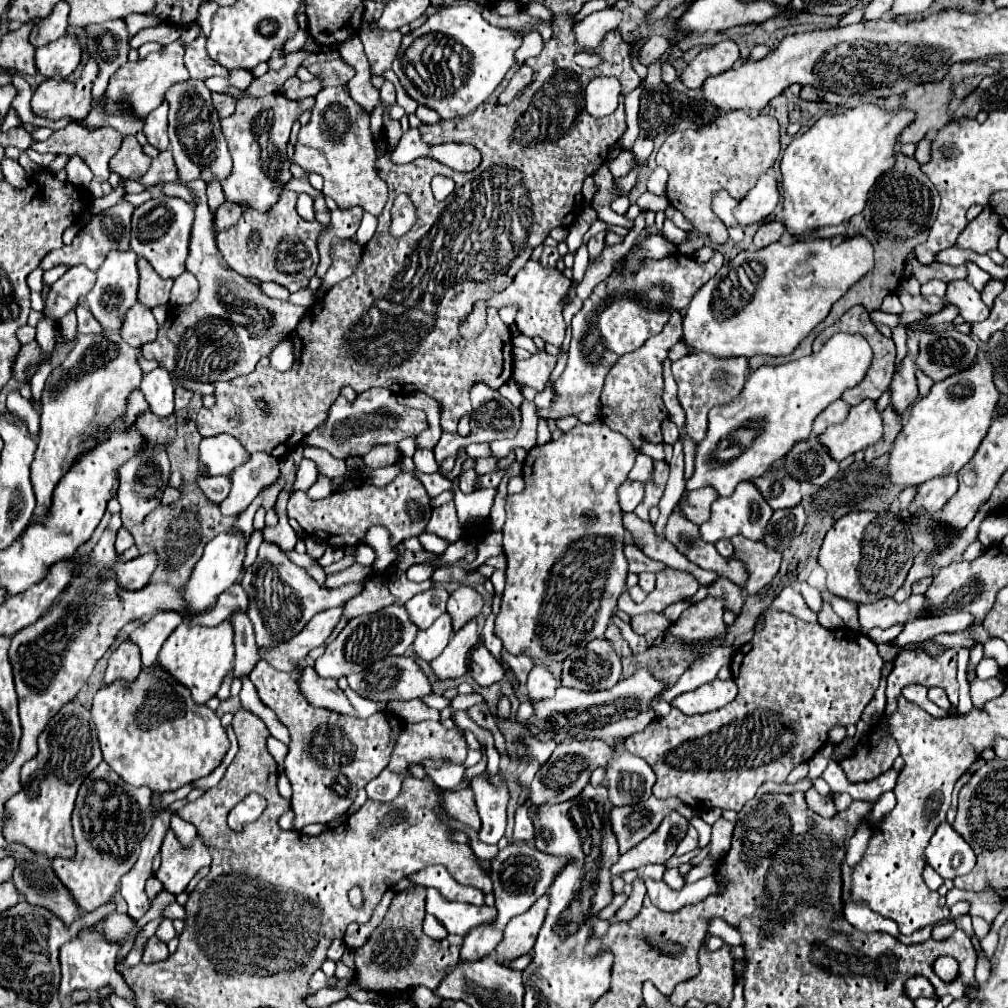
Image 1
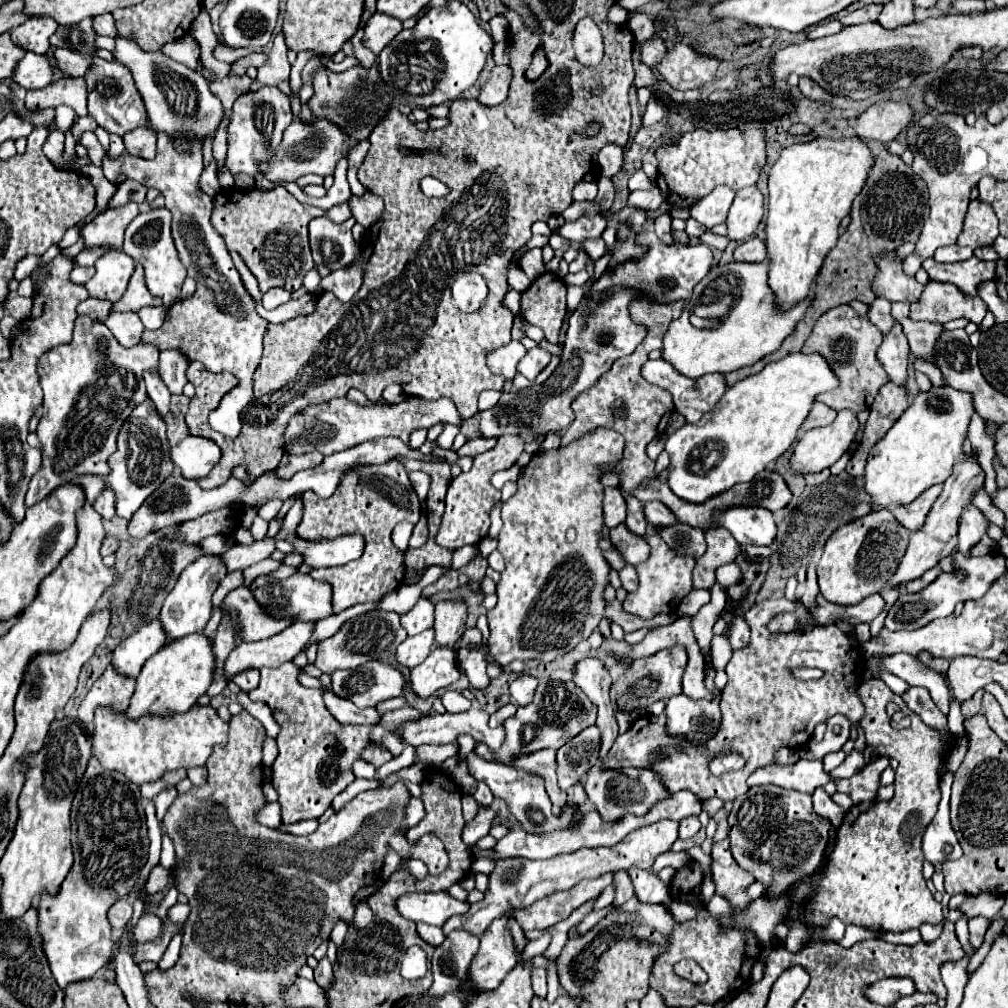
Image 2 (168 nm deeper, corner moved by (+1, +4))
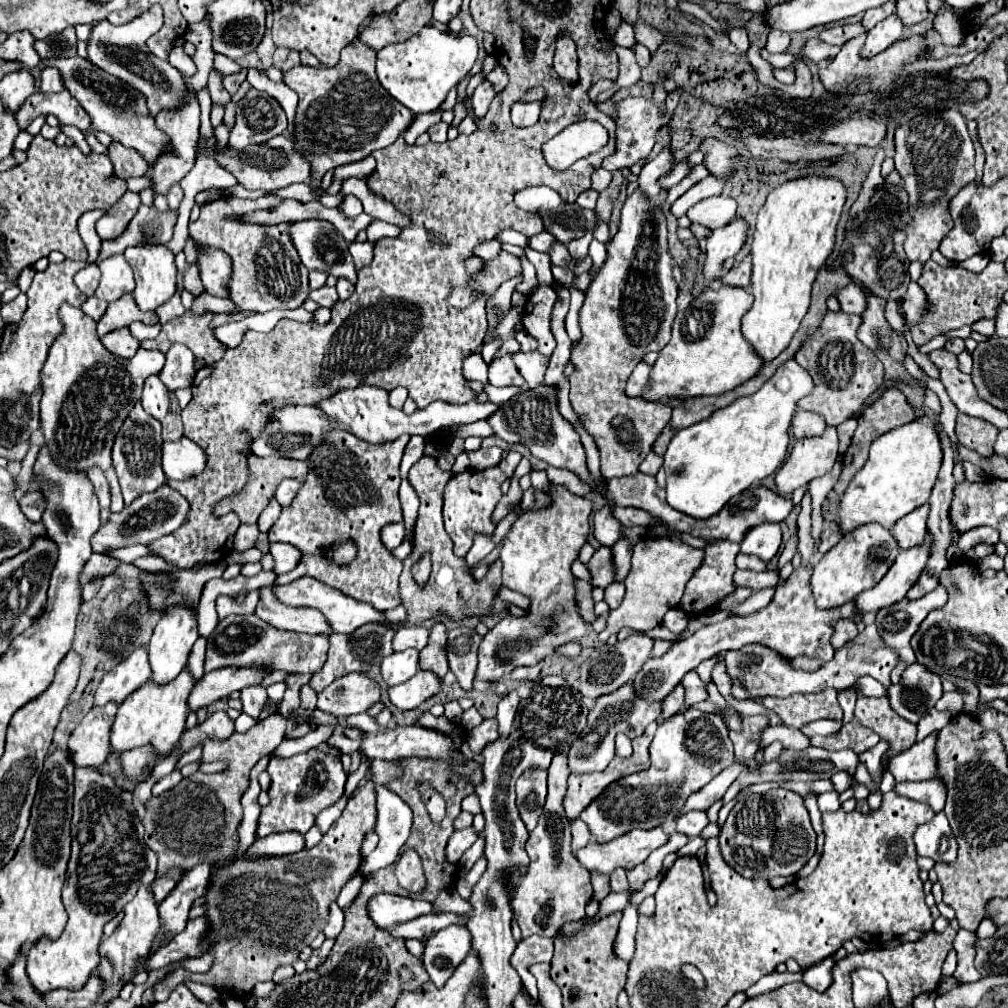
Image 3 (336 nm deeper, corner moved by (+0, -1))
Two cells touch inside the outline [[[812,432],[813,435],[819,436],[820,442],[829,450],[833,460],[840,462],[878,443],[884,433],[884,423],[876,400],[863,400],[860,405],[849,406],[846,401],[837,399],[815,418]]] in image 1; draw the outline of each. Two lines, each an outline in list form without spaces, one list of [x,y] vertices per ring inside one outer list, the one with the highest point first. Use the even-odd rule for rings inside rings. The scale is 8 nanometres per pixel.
[[[841,399],[833,401],[832,405],[829,405],[825,411],[821,412],[820,415],[815,418],[812,427],[813,435],[820,436],[830,426],[845,421],[851,409],[852,406],[849,406],[849,403],[846,403],[846,401],[842,401]]]
[[[863,400],[860,405],[852,406],[849,416],[842,423],[830,426],[819,436],[820,442],[829,450],[833,460],[838,462],[844,460],[858,451],[867,450],[870,445],[875,445],[882,438],[884,433],[884,423],[882,413],[877,409],[876,400]]]

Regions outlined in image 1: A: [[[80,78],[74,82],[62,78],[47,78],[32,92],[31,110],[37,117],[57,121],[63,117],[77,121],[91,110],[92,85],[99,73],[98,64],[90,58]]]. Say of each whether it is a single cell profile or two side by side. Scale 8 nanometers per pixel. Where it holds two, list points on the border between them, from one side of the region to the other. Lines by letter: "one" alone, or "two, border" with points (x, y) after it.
A: one

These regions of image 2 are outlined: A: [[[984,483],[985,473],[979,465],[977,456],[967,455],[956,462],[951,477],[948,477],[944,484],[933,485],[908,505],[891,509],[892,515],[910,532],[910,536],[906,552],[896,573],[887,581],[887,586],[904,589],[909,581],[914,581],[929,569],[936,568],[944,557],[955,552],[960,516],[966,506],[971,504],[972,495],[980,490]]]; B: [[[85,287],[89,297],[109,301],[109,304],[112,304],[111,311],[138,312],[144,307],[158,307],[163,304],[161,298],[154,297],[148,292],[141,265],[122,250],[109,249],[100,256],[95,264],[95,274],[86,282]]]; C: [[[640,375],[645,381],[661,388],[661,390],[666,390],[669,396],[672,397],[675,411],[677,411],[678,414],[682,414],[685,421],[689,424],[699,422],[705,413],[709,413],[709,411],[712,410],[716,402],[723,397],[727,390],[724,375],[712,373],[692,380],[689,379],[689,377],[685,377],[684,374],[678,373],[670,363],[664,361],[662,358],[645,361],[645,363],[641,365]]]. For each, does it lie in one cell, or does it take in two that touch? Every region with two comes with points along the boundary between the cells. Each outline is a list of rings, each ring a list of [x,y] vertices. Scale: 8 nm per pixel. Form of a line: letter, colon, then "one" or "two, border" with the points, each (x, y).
A: two, border (943, 484), (939, 495), (928, 510), (923, 525), (919, 529), (910, 532)
B: two, border (136, 263), (124, 292), (112, 304)
C: one

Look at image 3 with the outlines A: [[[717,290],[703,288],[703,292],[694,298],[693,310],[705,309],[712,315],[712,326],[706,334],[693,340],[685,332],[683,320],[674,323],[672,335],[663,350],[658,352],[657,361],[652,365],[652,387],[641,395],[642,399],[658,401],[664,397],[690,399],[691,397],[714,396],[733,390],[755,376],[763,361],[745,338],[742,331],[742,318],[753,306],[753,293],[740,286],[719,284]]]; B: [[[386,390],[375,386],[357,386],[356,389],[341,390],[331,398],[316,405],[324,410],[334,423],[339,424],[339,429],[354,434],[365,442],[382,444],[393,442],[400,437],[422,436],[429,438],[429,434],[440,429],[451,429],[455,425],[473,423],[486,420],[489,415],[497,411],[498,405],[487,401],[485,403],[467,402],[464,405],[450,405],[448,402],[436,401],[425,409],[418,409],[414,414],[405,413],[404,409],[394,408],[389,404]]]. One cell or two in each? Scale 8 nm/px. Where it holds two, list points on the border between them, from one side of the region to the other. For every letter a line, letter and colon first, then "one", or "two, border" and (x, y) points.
A: one
B: one

